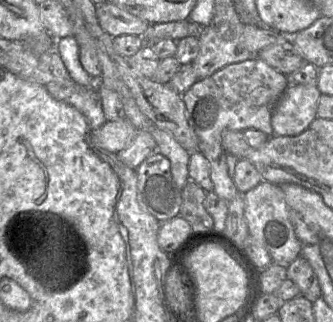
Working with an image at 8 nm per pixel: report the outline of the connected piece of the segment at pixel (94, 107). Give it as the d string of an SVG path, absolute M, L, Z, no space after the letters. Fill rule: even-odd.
M49 83L45 88L54 99L76 108L86 118L91 130L97 130L107 121L95 88L62 86L56 83Z

